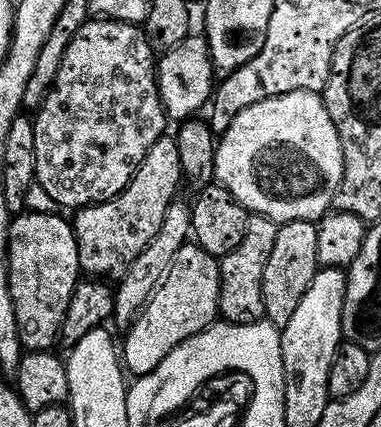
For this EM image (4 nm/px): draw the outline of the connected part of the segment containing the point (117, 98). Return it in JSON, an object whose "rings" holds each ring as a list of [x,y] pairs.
{"rings":[[[96,17],[89,19],[82,27],[78,27],[78,33],[74,35],[74,39],[70,39],[70,47],[66,47],[66,55],[62,55],[62,64],[58,67],[58,75],[54,75],[54,83],[40,108],[35,110],[32,122],[34,127],[34,167],[36,168],[35,184],[47,191],[50,199],[54,199],[56,206],[64,208],[65,205],[69,211],[75,211],[83,209],[86,205],[109,201],[110,198],[115,197],[117,193],[121,193],[128,186],[137,167],[142,163],[146,151],[150,151],[150,147],[154,147],[154,143],[159,137],[165,136],[166,114],[162,107],[162,99],[156,82],[157,64],[152,44],[146,39],[144,30],[139,24],[131,21],[111,21],[109,17]]]}

